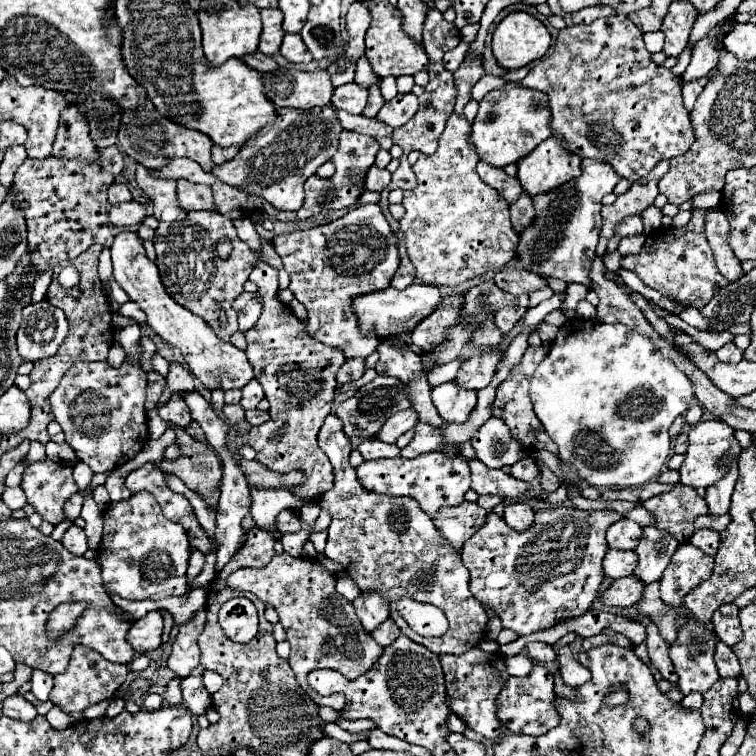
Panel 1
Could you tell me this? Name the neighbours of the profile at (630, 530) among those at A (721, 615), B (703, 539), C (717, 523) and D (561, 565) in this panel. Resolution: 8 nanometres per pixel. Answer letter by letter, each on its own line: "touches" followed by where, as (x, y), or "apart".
A: apart
B: apart
C: apart
D: touches (608, 528)

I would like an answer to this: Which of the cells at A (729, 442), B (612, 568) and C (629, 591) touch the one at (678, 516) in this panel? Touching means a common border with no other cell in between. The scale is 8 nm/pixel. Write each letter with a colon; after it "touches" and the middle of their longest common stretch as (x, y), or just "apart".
A: touches (688, 485)
B: apart
C: apart

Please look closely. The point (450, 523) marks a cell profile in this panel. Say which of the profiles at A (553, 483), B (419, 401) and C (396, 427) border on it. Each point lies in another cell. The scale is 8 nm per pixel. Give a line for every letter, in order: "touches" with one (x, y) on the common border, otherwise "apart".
A: apart
B: apart
C: apart

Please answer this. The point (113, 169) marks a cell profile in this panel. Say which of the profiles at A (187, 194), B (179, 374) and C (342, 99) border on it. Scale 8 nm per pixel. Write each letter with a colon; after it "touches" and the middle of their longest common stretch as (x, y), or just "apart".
A: apart
B: apart
C: apart

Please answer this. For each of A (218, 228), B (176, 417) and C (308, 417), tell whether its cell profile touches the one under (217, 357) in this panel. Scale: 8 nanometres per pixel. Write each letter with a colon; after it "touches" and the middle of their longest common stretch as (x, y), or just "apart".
A: touches (185, 308)
B: apart
C: touches (250, 363)

